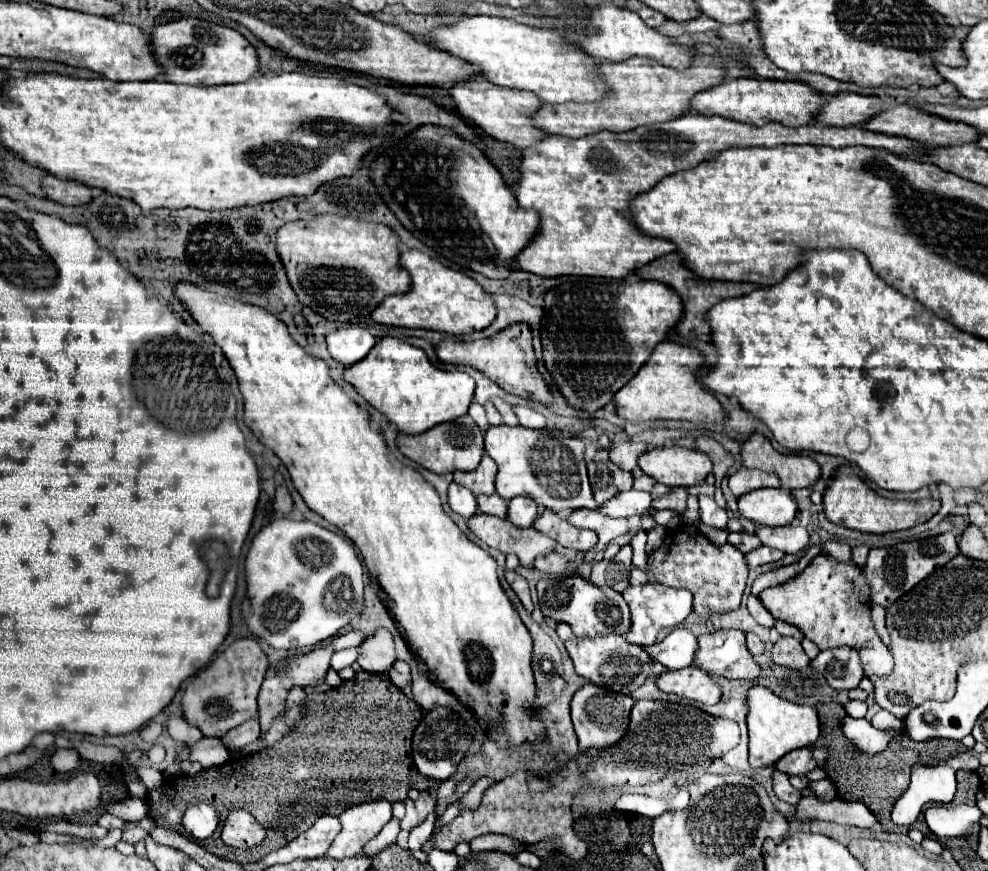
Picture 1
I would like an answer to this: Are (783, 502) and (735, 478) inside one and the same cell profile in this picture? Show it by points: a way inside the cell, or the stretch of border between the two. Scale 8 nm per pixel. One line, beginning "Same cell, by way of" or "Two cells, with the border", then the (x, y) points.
Two cells, with the border (738, 497), (744, 496), (749, 492), (753, 492), (753, 490), (760, 490), (761, 488), (780, 487)

